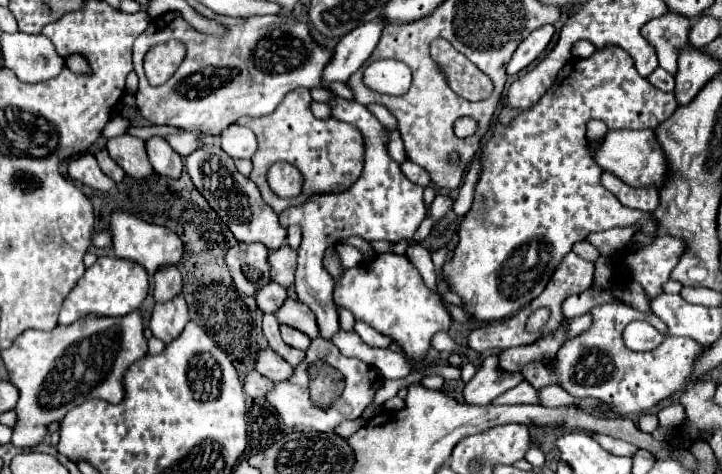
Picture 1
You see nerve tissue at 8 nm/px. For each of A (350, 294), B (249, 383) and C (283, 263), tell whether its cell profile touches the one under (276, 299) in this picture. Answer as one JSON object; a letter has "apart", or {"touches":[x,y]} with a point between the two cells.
{"A":"apart","B":"apart","C":{"touches":[278,284]}}

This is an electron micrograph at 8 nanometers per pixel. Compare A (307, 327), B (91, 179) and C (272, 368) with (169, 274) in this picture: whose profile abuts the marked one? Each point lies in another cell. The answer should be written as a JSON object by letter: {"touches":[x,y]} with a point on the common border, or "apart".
{"A":"apart","B":"apart","C":"apart"}

